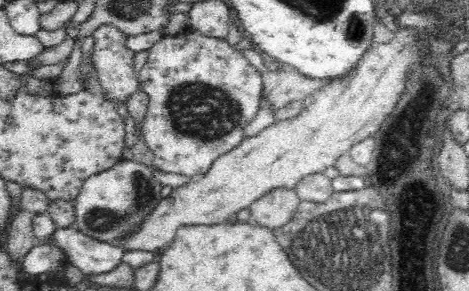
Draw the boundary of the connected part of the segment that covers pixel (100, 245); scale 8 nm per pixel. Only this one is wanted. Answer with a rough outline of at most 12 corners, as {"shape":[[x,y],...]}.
{"shape":[[74,224],[55,225],[37,244],[58,247],[88,274],[121,261],[121,245],[100,242]]}

